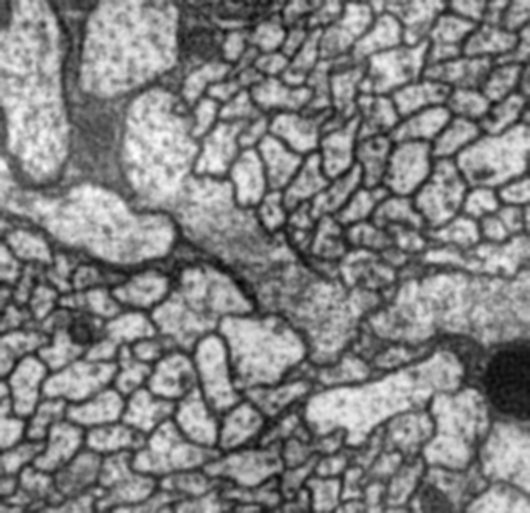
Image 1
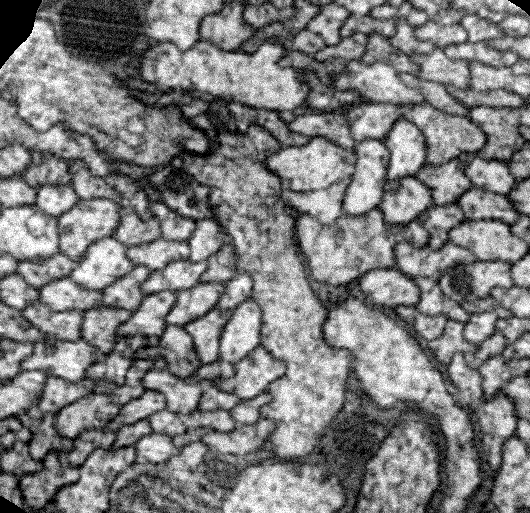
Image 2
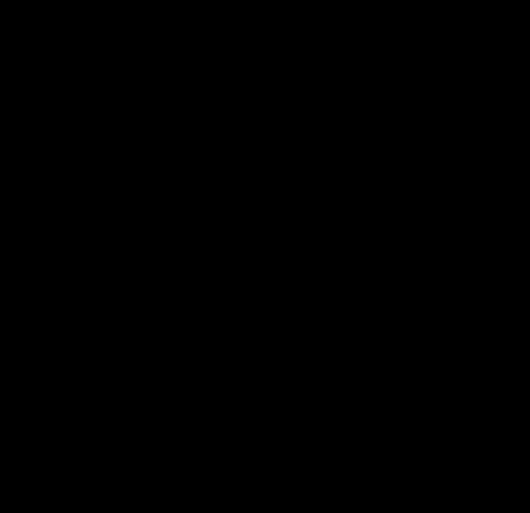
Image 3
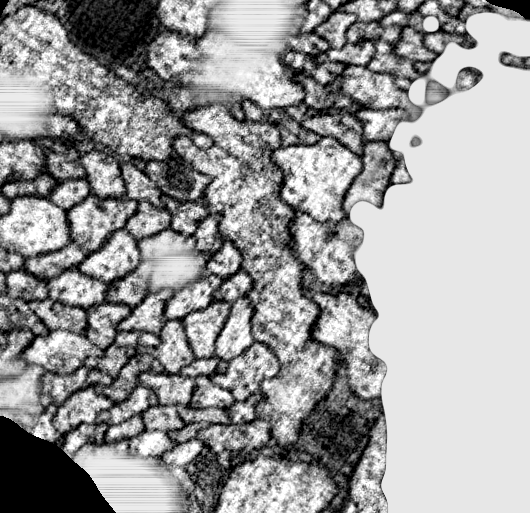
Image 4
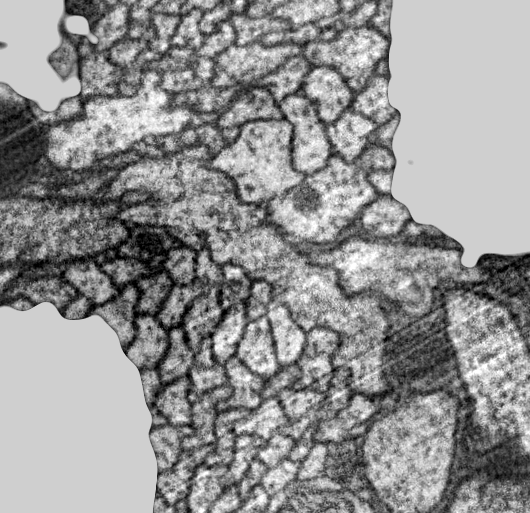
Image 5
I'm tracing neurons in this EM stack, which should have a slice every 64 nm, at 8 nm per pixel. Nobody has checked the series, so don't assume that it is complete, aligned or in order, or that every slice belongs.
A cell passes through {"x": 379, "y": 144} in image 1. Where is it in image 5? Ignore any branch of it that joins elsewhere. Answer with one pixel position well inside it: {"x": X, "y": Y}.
{"x": 178, "y": 359}

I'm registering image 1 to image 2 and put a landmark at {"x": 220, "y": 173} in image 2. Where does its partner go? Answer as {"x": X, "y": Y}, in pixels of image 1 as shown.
{"x": 345, "y": 307}

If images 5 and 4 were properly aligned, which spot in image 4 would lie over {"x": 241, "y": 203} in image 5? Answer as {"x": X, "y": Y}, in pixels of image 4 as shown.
{"x": 276, "y": 199}

